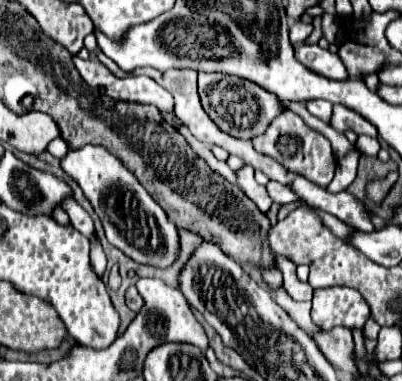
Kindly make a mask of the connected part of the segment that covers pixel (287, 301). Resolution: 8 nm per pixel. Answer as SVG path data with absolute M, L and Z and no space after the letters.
M278 290L276 294L272 294L274 300L294 318L294 322L306 332L312 334L316 330L316 324L311 319L312 302L294 302L292 298L288 298L288 294L284 290Z

